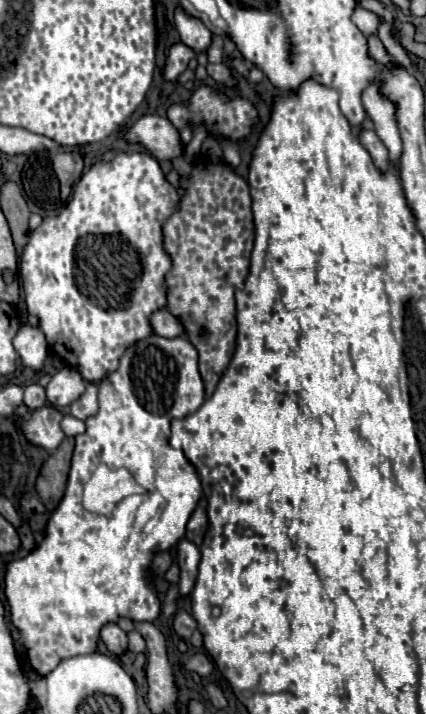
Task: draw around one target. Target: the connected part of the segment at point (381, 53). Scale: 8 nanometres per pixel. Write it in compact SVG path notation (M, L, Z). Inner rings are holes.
M368 36L368 48L370 48L370 56L378 62L378 66L384 66L384 64L394 62L394 58L386 52L386 48L384 48L384 44L380 42L378 36Z

